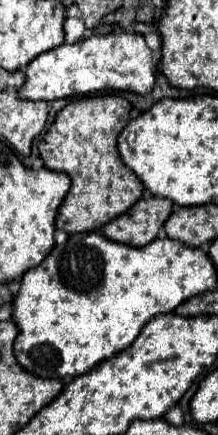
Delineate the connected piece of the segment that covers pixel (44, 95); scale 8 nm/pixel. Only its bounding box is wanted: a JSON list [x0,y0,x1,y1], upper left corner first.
[20,33,158,101]

